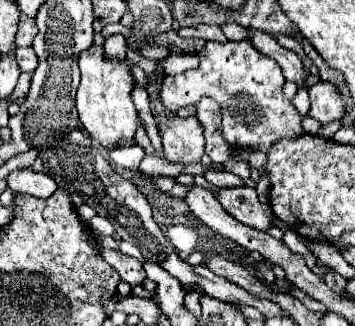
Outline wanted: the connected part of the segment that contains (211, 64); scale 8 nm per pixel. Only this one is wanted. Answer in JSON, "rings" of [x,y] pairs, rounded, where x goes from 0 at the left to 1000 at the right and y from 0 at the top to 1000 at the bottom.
{"rings":[[[642,123],[631,135],[625,129],[580,129],[575,153],[558,160],[558,172],[563,172],[563,202],[552,215],[524,215],[501,233],[468,233],[462,239],[451,294],[456,294],[462,325],[479,344],[501,344],[501,331],[513,331],[513,325],[552,319],[569,294],[597,294],[625,325],[625,417],[659,454],[715,454],[715,460],[755,466],[755,454],[772,436],[851,411],[851,387],[845,387],[851,362],[828,337],[823,313],[794,288],[794,264],[800,264],[806,239],[783,202],[783,190],[732,166],[710,141],[704,123],[682,123],[682,129]]]}

